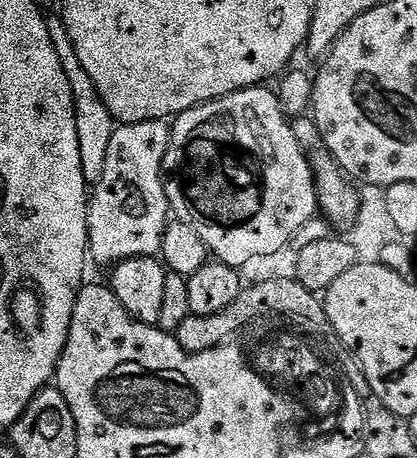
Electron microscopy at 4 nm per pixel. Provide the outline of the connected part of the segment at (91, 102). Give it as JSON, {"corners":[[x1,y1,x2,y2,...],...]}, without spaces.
{"corners":[[59,17,48,20,51,33,51,45,55,45,55,53,59,53,59,61,63,65,63,73,67,73,67,81,71,81,71,93,75,101,75,125,79,129,79,157,83,161,83,177,86,184,96,185,99,177,103,177,103,168,107,165,107,149,111,146,111,137,115,130,115,120,103,105,103,97,99,97,99,89,95,89,95,81,87,77,87,69,79,62,75,54,75,45,71,45,71,33,67,33,67,25]]}

